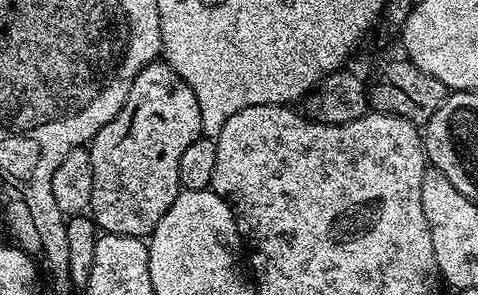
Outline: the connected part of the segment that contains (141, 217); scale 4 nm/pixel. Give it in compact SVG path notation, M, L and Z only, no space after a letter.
M154 61L148 63L145 68L135 77L135 81L129 90L127 101L123 105L123 109L119 109L119 113L111 121L107 121L107 125L103 125L103 129L99 129L99 133L88 144L87 150L91 157L91 201L89 202L89 211L94 223L102 232L111 235L130 235L136 239L149 237L156 228L157 222L167 213L167 209L171 208L172 202L175 201L177 194L183 188L179 181L179 157L183 157L183 153L187 150L187 145L191 145L191 141L202 138L201 134L201 118L199 117L199 101L195 101L195 93L191 93L191 89L185 82L178 77L175 69L171 69L168 63L164 61Z

